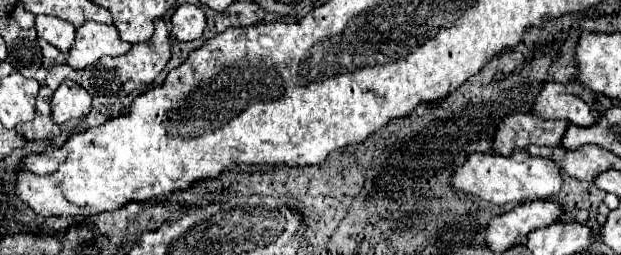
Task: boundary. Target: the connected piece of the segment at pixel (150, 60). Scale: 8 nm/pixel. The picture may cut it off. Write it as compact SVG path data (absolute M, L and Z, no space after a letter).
M162 18L154 21L154 33L151 40L147 42L141 42L141 44L133 44L133 48L123 54L123 56L117 56L117 58L111 58L111 56L103 56L99 58L99 62L95 62L95 66L91 68L83 68L83 70L73 70L69 68L67 64L61 64L61 66L53 66L47 74L47 86L53 90L57 88L63 80L73 80L77 82L79 86L83 86L91 98L103 106L111 106L115 104L117 100L123 100L125 96L129 96L133 90L141 88L143 84L149 84L157 78L157 74L165 68L165 64L169 62L171 58L171 40L169 40L169 30L167 30L167 24Z

